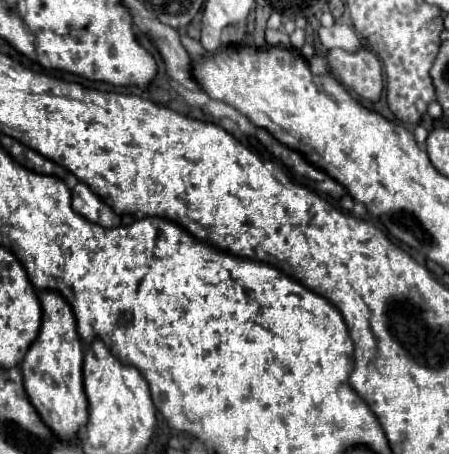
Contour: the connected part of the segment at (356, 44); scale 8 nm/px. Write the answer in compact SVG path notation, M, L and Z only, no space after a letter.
M336 22L334 26L330 28L324 28L320 26L318 28L318 40L324 48L342 48L342 50L348 50L348 52L354 52L362 46L360 38L356 36L354 28L344 24L344 22Z

